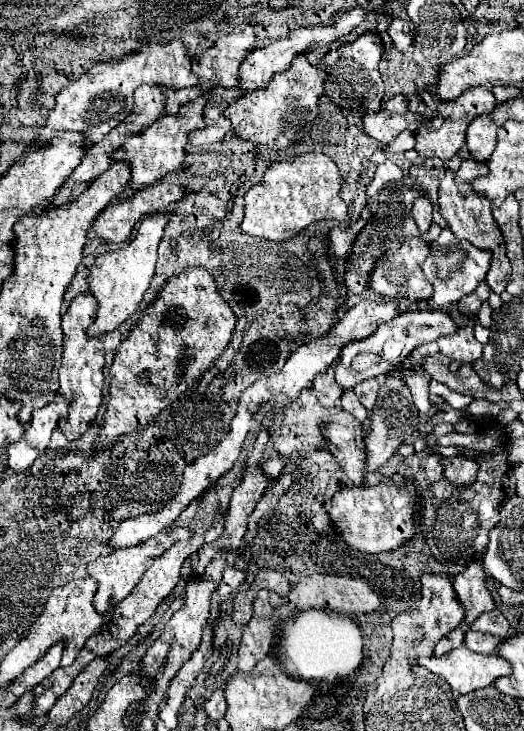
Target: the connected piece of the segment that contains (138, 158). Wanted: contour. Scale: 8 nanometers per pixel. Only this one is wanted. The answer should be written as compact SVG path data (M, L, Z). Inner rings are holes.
M199 97L185 105L181 105L183 113L163 113L157 117L157 121L153 121L149 127L141 129L135 135L129 135L125 145L121 149L117 149L113 153L113 159L125 159L131 163L133 171L131 171L131 185L133 189L143 189L147 185L157 183L159 179L163 179L163 175L167 175L169 171L177 169L183 165L183 157L185 157L185 143L187 143L187 133L193 129L201 129L205 127L205 117L203 117L203 103L197 103Z

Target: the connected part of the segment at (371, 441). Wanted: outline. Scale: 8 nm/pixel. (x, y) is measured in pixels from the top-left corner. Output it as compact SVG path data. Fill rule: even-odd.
M391 371L387 375L387 381L379 387L375 409L369 411L371 433L365 437L365 447L367 447L367 461L365 463L367 463L367 471L379 469L391 457L391 453L407 437L411 437L415 433L415 429L417 429L417 409L413 407L409 387L405 387L405 385L407 383L401 379L399 371Z

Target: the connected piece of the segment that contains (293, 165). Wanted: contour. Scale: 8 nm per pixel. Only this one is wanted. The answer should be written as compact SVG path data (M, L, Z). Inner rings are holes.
M303 155L293 161L275 161L259 185L245 193L245 217L241 229L271 241L285 241L321 219L345 221L349 205L341 197L341 173L327 155Z

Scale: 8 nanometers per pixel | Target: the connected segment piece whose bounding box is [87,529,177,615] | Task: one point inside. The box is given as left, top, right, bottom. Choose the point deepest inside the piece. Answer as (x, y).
(116, 574)

